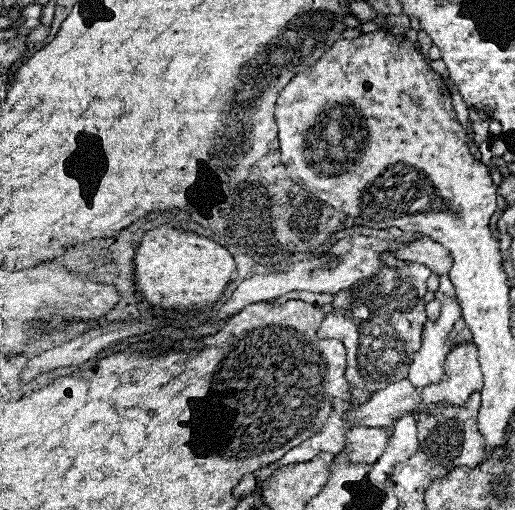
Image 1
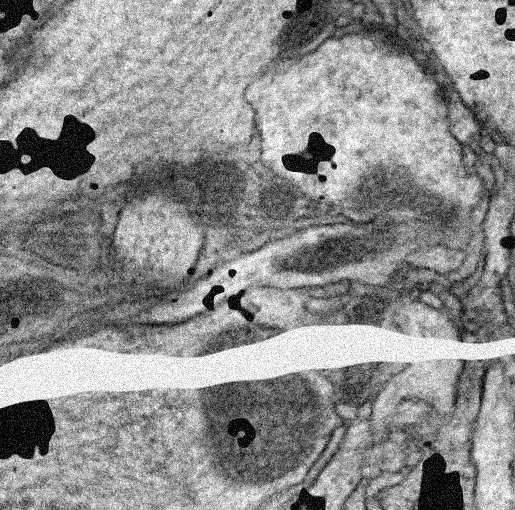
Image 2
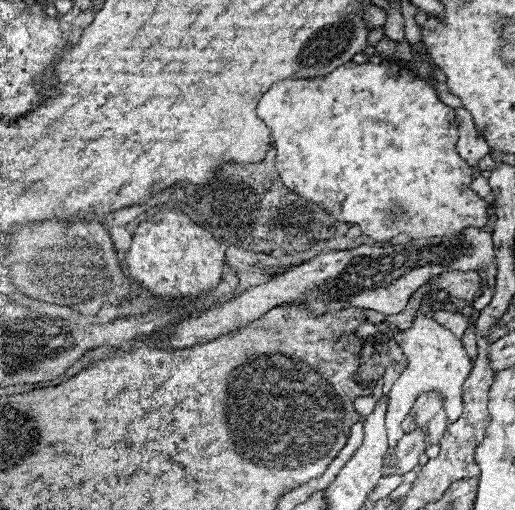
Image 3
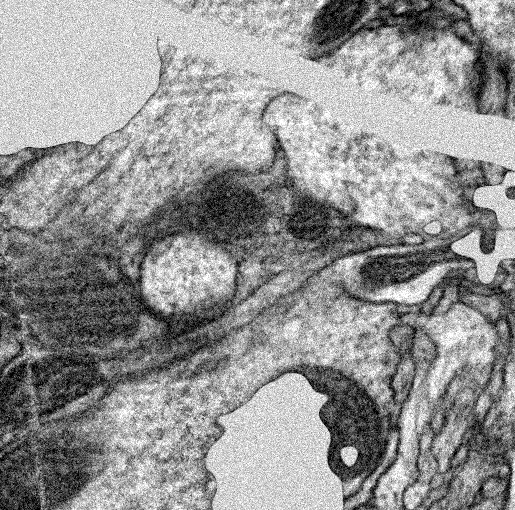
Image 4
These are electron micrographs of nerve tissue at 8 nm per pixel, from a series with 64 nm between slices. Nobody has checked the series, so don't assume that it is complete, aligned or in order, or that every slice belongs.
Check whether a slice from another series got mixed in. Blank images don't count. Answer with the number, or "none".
none

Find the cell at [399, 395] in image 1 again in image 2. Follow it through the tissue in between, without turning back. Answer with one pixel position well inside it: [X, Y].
[413, 416]

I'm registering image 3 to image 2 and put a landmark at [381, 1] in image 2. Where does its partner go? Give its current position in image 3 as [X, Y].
[395, 28]

